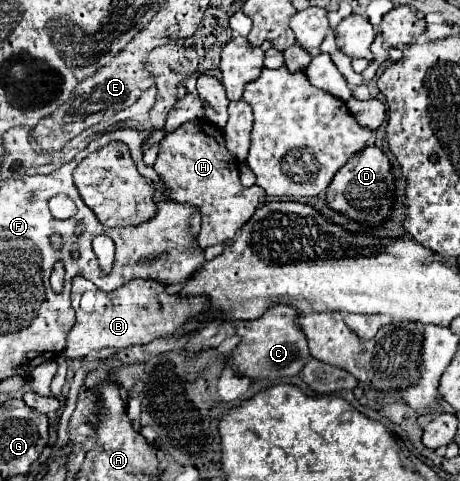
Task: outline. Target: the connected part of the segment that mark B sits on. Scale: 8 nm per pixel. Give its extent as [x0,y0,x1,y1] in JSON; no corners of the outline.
[62,277,208,359]

